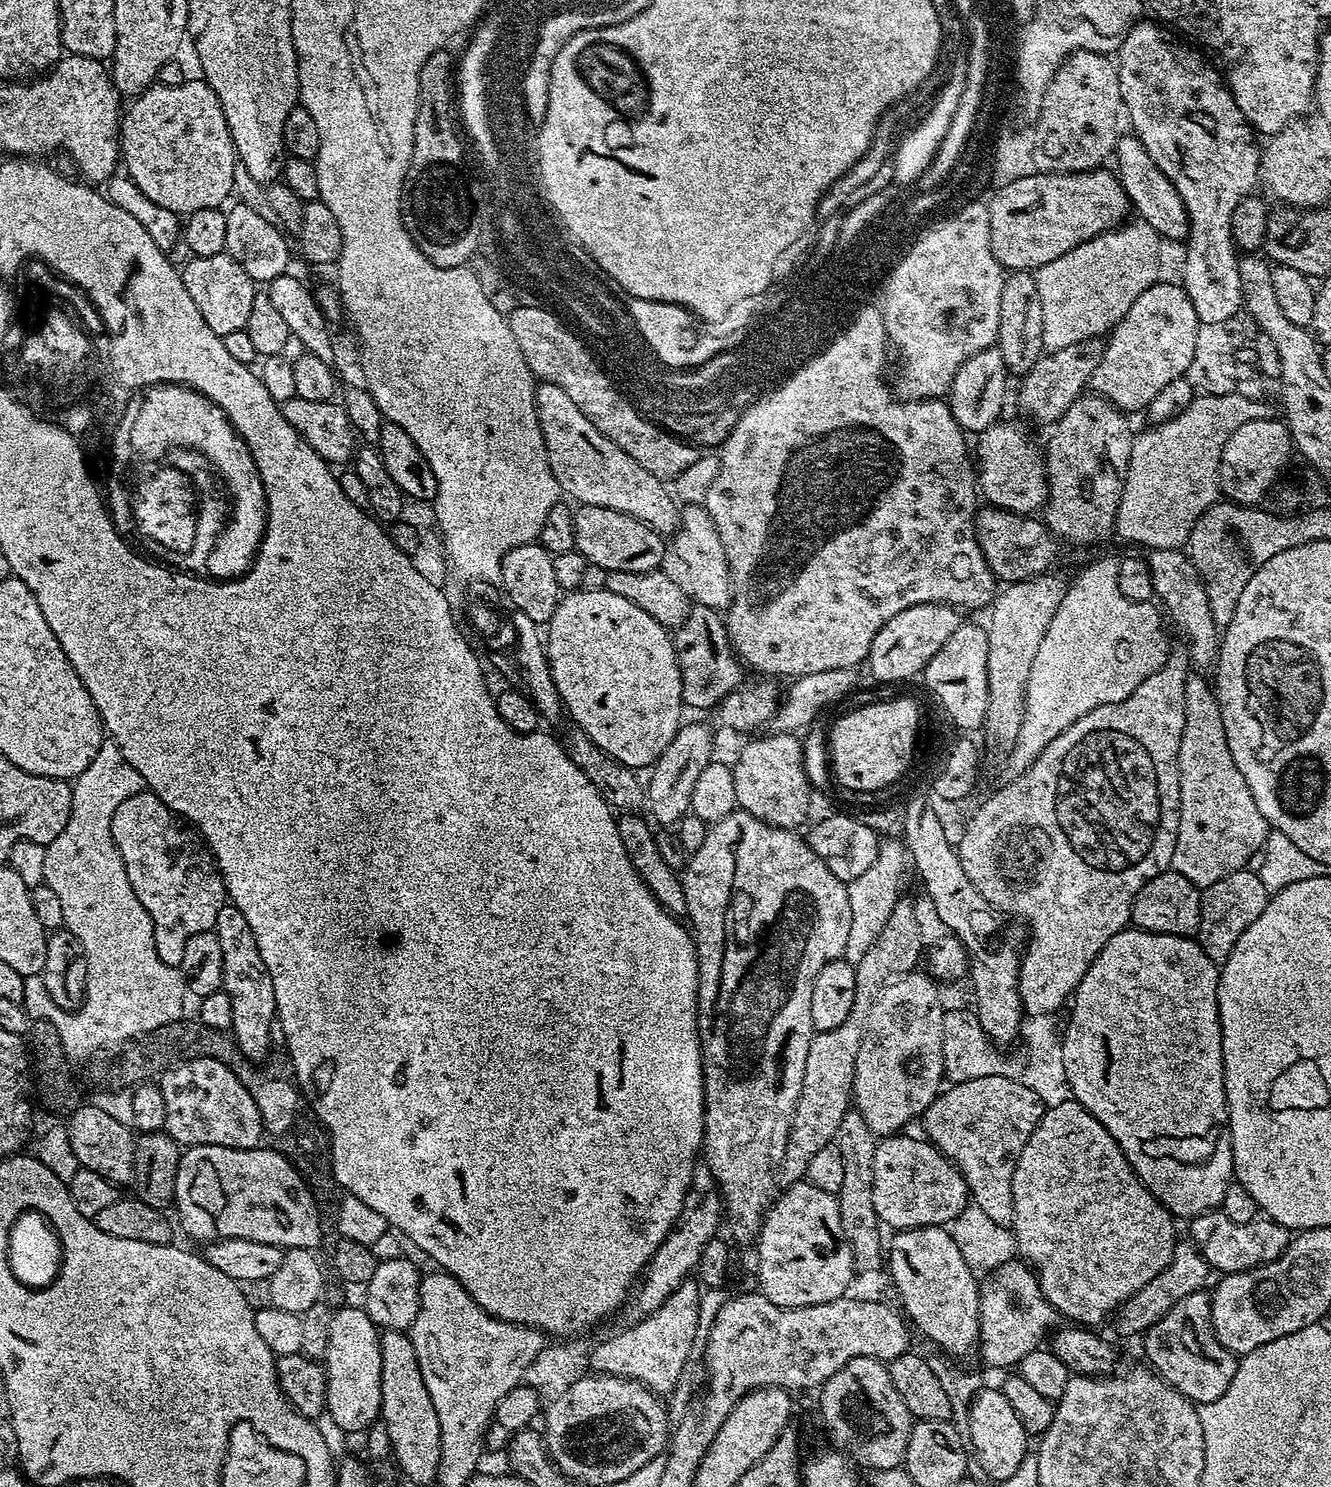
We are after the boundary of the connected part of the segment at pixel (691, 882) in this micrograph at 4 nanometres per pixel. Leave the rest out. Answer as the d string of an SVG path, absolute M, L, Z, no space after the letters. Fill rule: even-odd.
M743 810L732 812L726 818L719 820L717 824L713 824L709 827L708 833L706 834L706 842L702 842L702 846L698 846L698 850L687 857L686 867L682 872L682 883L684 885L684 893L686 894L686 906L688 907L686 920L690 925L691 931L694 933L696 957L698 958L696 1025L700 1031L700 1057L702 1058L702 1070L704 1071L704 1143L702 1145L702 1156L708 1165L710 1174L716 1180L716 1188L722 1197L722 1216L726 1221L726 1232L728 1228L729 1234L727 1233L727 1235L731 1237L733 1241L736 1239L740 1244L748 1244L751 1240L753 1243L753 1241L757 1239L760 1226L764 1222L764 1217L774 1199L774 1193L777 1191L776 1174L780 1171L780 1163L785 1154L786 1142L788 1141L788 1134L790 1132L790 1122L794 1118L794 1110L798 1106L798 1094L802 1094L802 1073L806 1070L806 1054L810 1050L810 1042L814 1035L812 1019L810 1018L810 994L814 994L814 978L818 978L818 970L822 970L822 966L826 966L826 962L834 962L843 957L844 951L846 950L846 942L849 941L851 912L848 885L845 881L834 878L834 874L830 874L826 862L822 862L822 858L818 858L818 854L814 854L814 850L810 850L807 839L805 839L799 831L790 828L775 828L766 822L762 822L758 818L754 818L749 812Z

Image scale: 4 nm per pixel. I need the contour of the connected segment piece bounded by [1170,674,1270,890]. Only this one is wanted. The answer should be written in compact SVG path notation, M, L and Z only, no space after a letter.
M1195 674L1189 675L1184 685L1186 726L1180 747L1180 821L1170 868L1203 890L1226 878L1226 874L1245 871L1251 856L1264 848L1270 829L1262 810L1254 803L1246 778L1242 778L1234 758L1230 758L1213 687Z

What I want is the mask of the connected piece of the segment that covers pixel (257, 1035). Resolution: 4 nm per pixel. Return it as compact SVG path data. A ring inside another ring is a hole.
M226 902L222 906L222 910L218 910L218 918L216 919L216 927L214 929L218 942L222 945L222 982L224 983L222 991L230 998L230 1007L234 1014L234 1022L230 1029L232 1037L236 1040L236 1045L241 1057L245 1061L248 1060L264 1060L268 1056L268 1047L272 1044L272 1028L274 1032L274 1025L277 1023L276 1018L276 1003L274 1002L274 982L270 982L270 970L266 970L266 962L262 962L262 954L258 950L258 942L254 942L254 934L250 931L250 925L246 922L242 910L238 910L238 906L234 906L231 902Z

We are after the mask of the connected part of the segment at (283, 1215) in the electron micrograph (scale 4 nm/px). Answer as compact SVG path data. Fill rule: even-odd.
M193 1144L185 1147L180 1153L178 1162L178 1174L176 1182L176 1194L174 1197L174 1208L180 1215L180 1224L184 1227L184 1232L188 1236L193 1236L199 1242L211 1242L217 1237L220 1238L250 1238L250 1242L266 1242L270 1246L278 1246L282 1249L290 1248L310 1248L319 1249L322 1243L320 1235L320 1219L316 1203L312 1197L312 1192L308 1189L308 1183L298 1174L298 1170L280 1152L276 1152L271 1146L261 1146L259 1148L227 1148L226 1146L206 1146L205 1144Z

